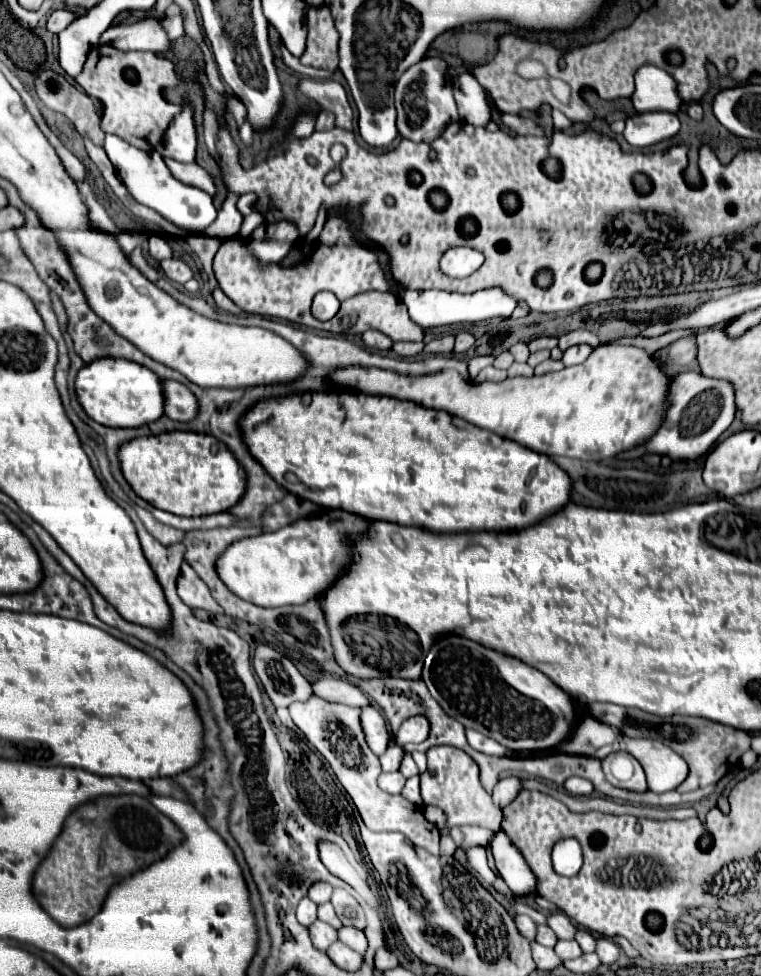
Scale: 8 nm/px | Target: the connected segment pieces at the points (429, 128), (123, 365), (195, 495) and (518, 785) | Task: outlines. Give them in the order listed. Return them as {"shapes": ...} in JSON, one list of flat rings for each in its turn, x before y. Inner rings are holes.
{"shapes":[[[425,57,409,67,397,81,395,107,399,135,411,141,433,141,443,133,449,123,459,121,453,87,447,81,447,63,441,57]],[[103,357,85,363,75,377,75,393,83,411,107,427,139,427,163,415,163,393,159,377,147,367,129,361]],[[169,431,137,437,117,451,119,467,131,489,161,511,183,517,221,513,237,503,245,491,245,471,227,447,205,433]],[[513,775,505,777,493,789,493,803,501,809,507,807,515,799,515,795,521,793,521,789,523,789,523,781,519,777,513,777]]]}

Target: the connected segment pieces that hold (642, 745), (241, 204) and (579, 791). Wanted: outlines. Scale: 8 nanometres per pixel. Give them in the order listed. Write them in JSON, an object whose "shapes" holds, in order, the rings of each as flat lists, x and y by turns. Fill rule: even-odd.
{"shapes":[[[651,738,631,740,626,750,641,763,647,775,649,791,673,791,687,777,687,763,667,745]],[[249,193,249,195,241,195,239,201,237,201,237,209,241,211,241,215,249,215,251,211,255,211,253,203,255,203,255,195,253,195,253,193]],[[569,777,569,779,565,781,563,787,567,789,567,793,571,795,589,796,593,793,591,781,581,779,581,777]]]}

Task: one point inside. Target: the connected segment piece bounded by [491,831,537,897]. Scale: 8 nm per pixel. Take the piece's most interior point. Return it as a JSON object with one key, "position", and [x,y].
{"position":[512,867]}

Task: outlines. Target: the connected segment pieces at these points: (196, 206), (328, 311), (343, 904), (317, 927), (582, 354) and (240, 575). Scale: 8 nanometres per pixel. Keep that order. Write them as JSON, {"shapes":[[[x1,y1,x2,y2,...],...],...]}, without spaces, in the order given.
{"shapes":[[[105,135,103,143,111,163,117,169,117,177,123,181,127,191,143,205,155,209,159,215,163,215,167,221,175,223,177,227,191,231,191,233,204,233,208,226,214,222,217,217,217,209,213,204,213,199,199,187,185,185,177,181,171,171,167,169,163,157,157,151,141,151,121,137,115,135]],[[317,293,313,299,313,307,311,307,311,315,319,321,329,321,331,317,335,317,335,313,339,311,339,299,335,299,333,293]],[[335,889,333,897,331,897,331,903,333,903,333,907,337,911,337,917,341,919,343,925,355,925,359,929,365,927,363,909,361,909,361,905,355,901,355,897,349,891]],[[319,919,309,925,309,935,311,935,313,945,321,951,325,951,337,939,337,931,329,923,319,921]],[[575,345,575,347,571,347,571,349,567,349,565,353,563,353,563,365,565,367,573,367,573,365,579,365,579,363,583,363,589,355,591,355,591,351,593,351,593,347,587,347,587,345]],[[331,509,319,517,299,519,275,533,263,533,231,543,217,559,219,579,237,597,259,607,299,605,315,599,331,587,349,563,345,537,365,529,365,519,353,513]]]}

